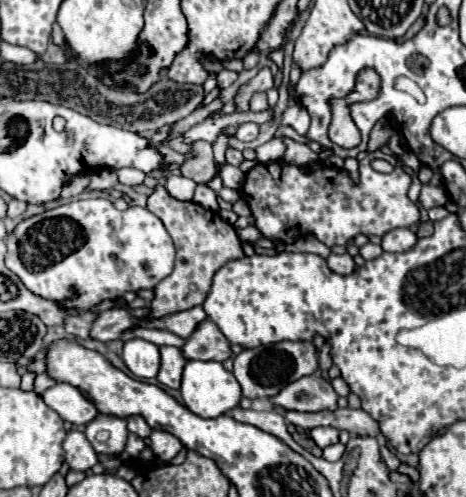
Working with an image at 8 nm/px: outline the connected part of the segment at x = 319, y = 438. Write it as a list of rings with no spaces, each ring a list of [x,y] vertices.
[[[313,428],[311,438],[315,440],[315,444],[319,448],[327,448],[327,446],[339,442],[339,430],[335,430],[335,428]]]

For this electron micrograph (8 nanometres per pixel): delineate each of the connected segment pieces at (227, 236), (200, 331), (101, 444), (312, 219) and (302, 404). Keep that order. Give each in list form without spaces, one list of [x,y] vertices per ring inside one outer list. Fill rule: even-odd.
[[[157,186],[149,196],[147,208],[165,224],[177,248],[173,272],[155,288],[157,298],[151,302],[153,312],[157,312],[157,316],[163,316],[165,312],[179,312],[199,306],[201,300],[205,300],[205,292],[209,292],[209,284],[217,268],[221,268],[229,260],[243,256],[241,240],[235,228],[213,210],[205,210],[195,202],[181,202],[171,198],[163,186]]]
[[[203,320],[193,334],[181,346],[181,352],[187,360],[217,360],[223,362],[231,356],[229,342],[221,336],[219,328],[211,320]]]
[[[99,414],[93,424],[87,424],[85,436],[97,454],[119,456],[127,444],[127,420]]]
[[[381,150],[367,154],[359,162],[359,184],[353,184],[347,170],[323,166],[321,170],[305,170],[285,162],[257,164],[247,172],[241,188],[241,198],[249,204],[255,216],[255,226],[265,238],[293,242],[299,236],[315,234],[323,244],[349,244],[357,234],[383,236],[393,228],[409,228],[419,222],[419,206],[407,198],[411,176],[395,166],[391,174],[381,174],[371,168],[371,160],[381,158],[395,164],[393,156]]]
[[[319,374],[303,376],[287,384],[279,394],[271,396],[269,400],[283,410],[295,412],[321,412],[337,408],[337,392],[333,390],[331,382],[327,382]]]

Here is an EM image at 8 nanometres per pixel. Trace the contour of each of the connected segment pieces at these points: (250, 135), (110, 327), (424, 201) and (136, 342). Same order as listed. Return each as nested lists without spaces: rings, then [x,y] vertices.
[[[243,124],[243,126],[239,126],[239,130],[237,130],[237,134],[235,134],[235,138],[237,140],[241,140],[241,142],[251,142],[251,140],[255,140],[259,136],[259,126],[257,124]]]
[[[113,308],[109,312],[101,312],[95,318],[95,322],[91,324],[91,338],[101,340],[101,342],[117,340],[121,332],[131,326],[137,326],[137,320],[133,320],[125,310]]]
[[[425,184],[425,186],[421,188],[419,206],[425,208],[425,210],[443,206],[447,200],[449,200],[449,196],[447,196],[447,192],[445,192],[443,186],[429,186],[429,184]]]
[[[133,338],[133,340],[125,342],[121,358],[123,358],[125,366],[141,380],[155,378],[159,372],[159,364],[161,364],[159,348],[147,340]]]

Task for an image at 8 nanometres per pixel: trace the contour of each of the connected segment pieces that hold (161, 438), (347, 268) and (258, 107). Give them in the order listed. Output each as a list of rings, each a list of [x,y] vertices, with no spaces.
[[[153,430],[153,434],[149,438],[151,438],[151,450],[153,450],[155,458],[159,458],[163,462],[171,462],[183,448],[183,444],[165,430]]]
[[[331,252],[327,256],[327,264],[337,274],[351,274],[355,270],[355,262],[353,262],[353,258],[349,254],[333,254]]]
[[[257,92],[257,94],[253,94],[253,98],[251,98],[251,102],[249,102],[249,108],[251,108],[253,112],[263,112],[263,110],[267,110],[269,105],[266,93]]]

